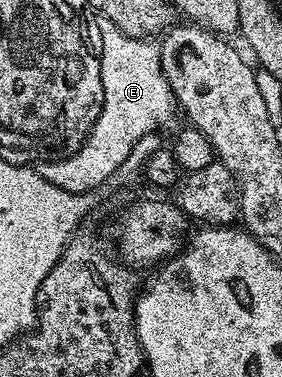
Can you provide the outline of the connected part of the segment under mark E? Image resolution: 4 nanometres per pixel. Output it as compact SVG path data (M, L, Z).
M95 16L93 28L94 31L99 31L97 55L101 62L103 109L93 130L87 135L87 141L76 152L62 158L44 159L37 168L41 178L45 178L45 182L53 182L53 186L61 186L61 190L70 192L94 192L95 189L100 188L105 182L105 178L109 178L109 174L113 174L113 170L117 170L121 166L121 162L125 162L125 158L129 158L133 146L137 146L137 142L141 142L141 138L145 138L150 132L159 132L162 129L162 124L170 118L171 111L176 111L177 108L175 96L163 73L158 43L142 36L130 36L117 30L117 26L113 26L113 22L109 22L109 18Z

